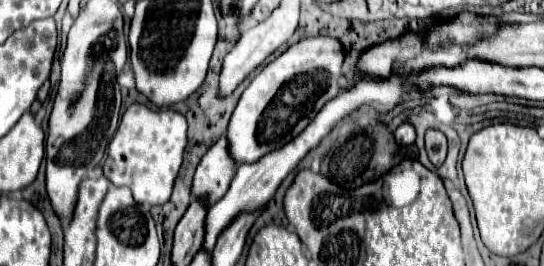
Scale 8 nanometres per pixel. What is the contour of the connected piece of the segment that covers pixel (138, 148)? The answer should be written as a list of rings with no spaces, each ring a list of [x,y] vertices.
[[[134,103],[120,119],[120,127],[108,145],[108,157],[102,165],[104,177],[116,187],[128,187],[134,201],[162,205],[170,199],[174,179],[184,159],[188,141],[186,117],[176,111],[152,111],[146,105]]]

